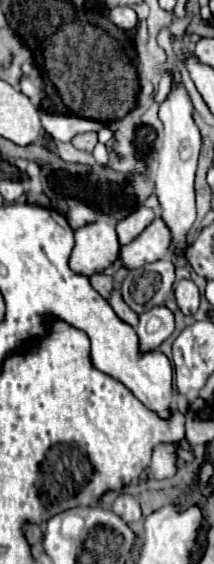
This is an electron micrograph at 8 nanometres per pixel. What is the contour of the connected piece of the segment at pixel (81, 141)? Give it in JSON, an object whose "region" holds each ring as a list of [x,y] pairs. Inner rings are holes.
{"region":[[[96,132],[78,134],[78,136],[74,136],[72,144],[74,144],[78,150],[84,150],[84,152],[92,152],[92,150],[94,150],[94,146],[98,144],[98,134],[96,134]]]}

